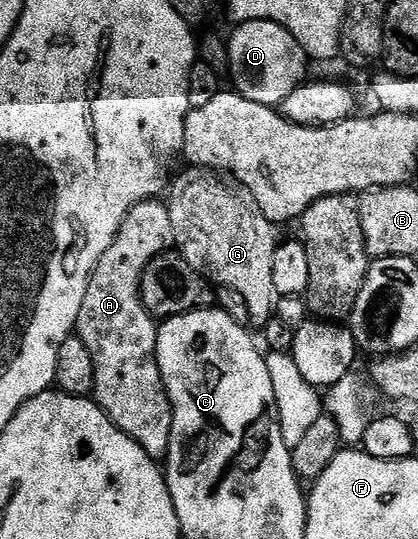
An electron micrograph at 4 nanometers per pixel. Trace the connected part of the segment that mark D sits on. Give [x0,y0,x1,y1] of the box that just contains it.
[227,19,307,106]

